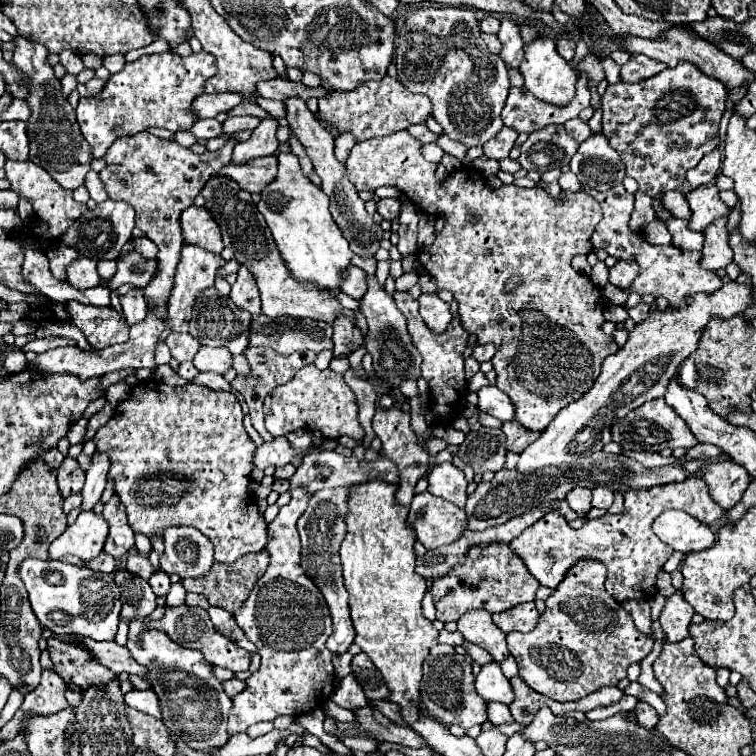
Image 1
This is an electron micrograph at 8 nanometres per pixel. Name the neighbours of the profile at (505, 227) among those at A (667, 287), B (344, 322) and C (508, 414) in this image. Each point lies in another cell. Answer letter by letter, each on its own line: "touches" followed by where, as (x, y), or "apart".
A: touches (601, 215)
B: apart
C: touches (510, 399)

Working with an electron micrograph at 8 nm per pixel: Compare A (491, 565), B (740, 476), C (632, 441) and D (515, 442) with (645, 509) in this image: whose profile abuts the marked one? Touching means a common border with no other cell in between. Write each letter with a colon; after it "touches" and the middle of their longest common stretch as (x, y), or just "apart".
A: touches (524, 564)
B: touches (711, 496)
C: apart
D: apart

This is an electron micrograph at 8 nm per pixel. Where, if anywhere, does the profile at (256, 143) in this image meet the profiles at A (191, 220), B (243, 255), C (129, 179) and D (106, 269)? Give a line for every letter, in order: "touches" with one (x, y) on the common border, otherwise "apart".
A: apart
B: apart
C: touches (232, 151)
D: apart

